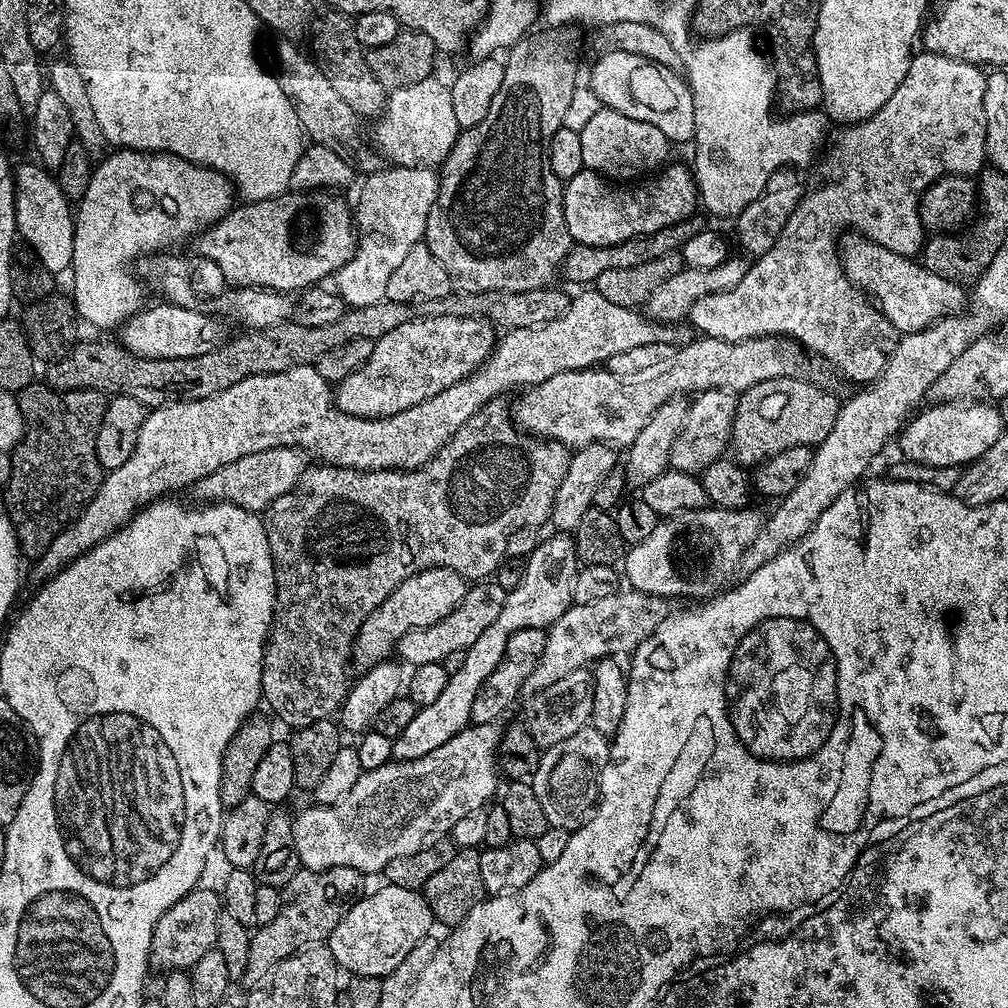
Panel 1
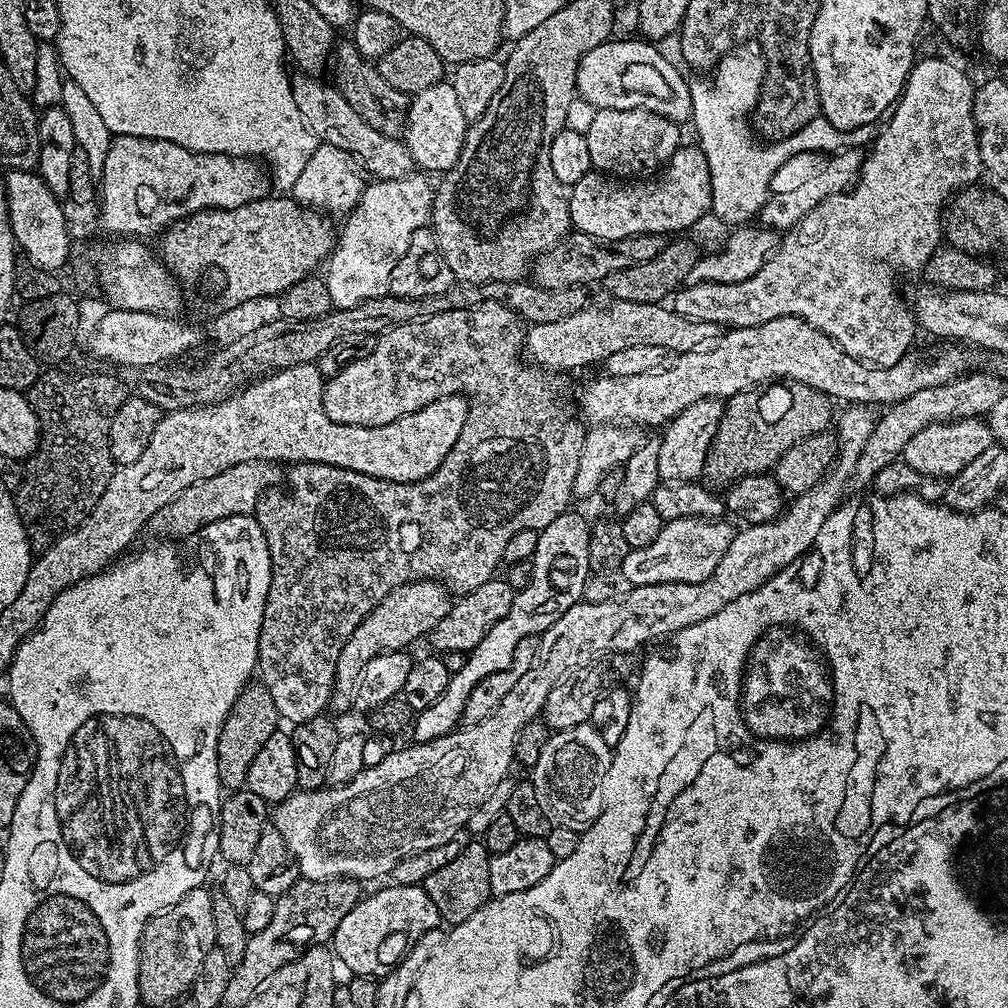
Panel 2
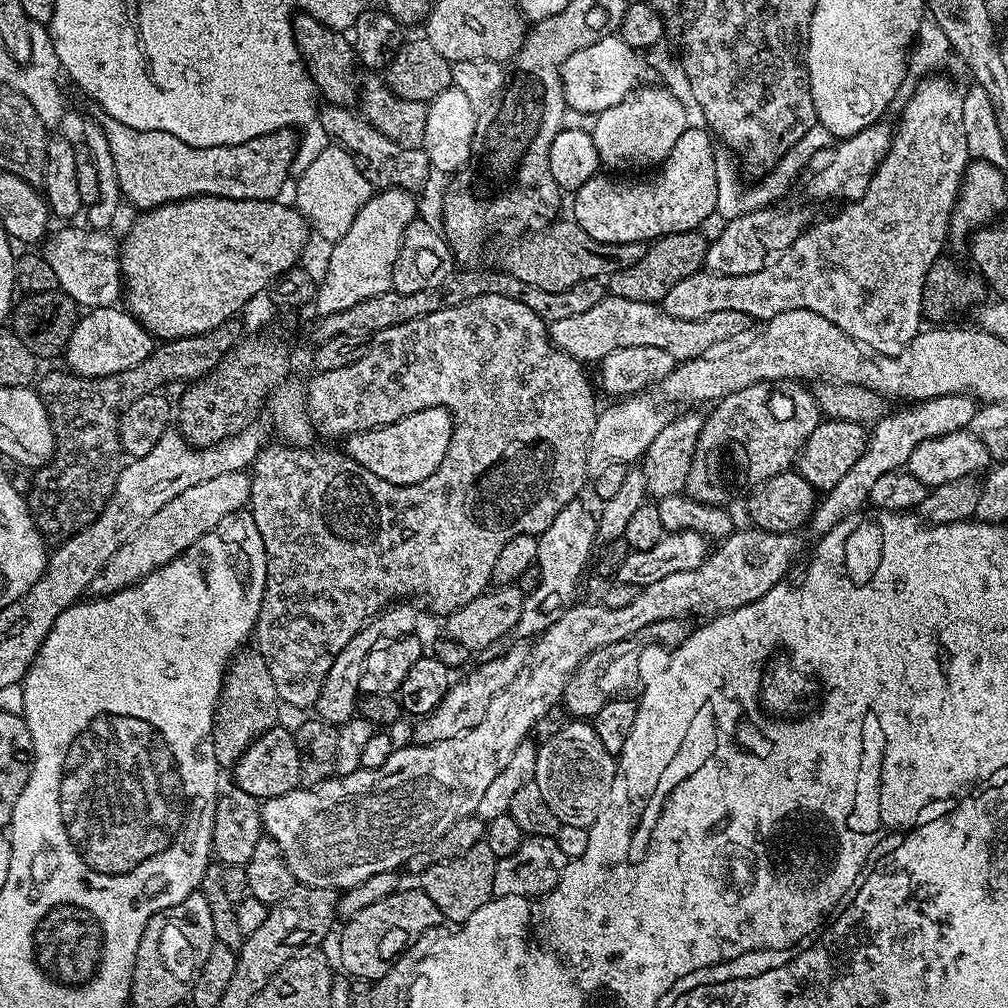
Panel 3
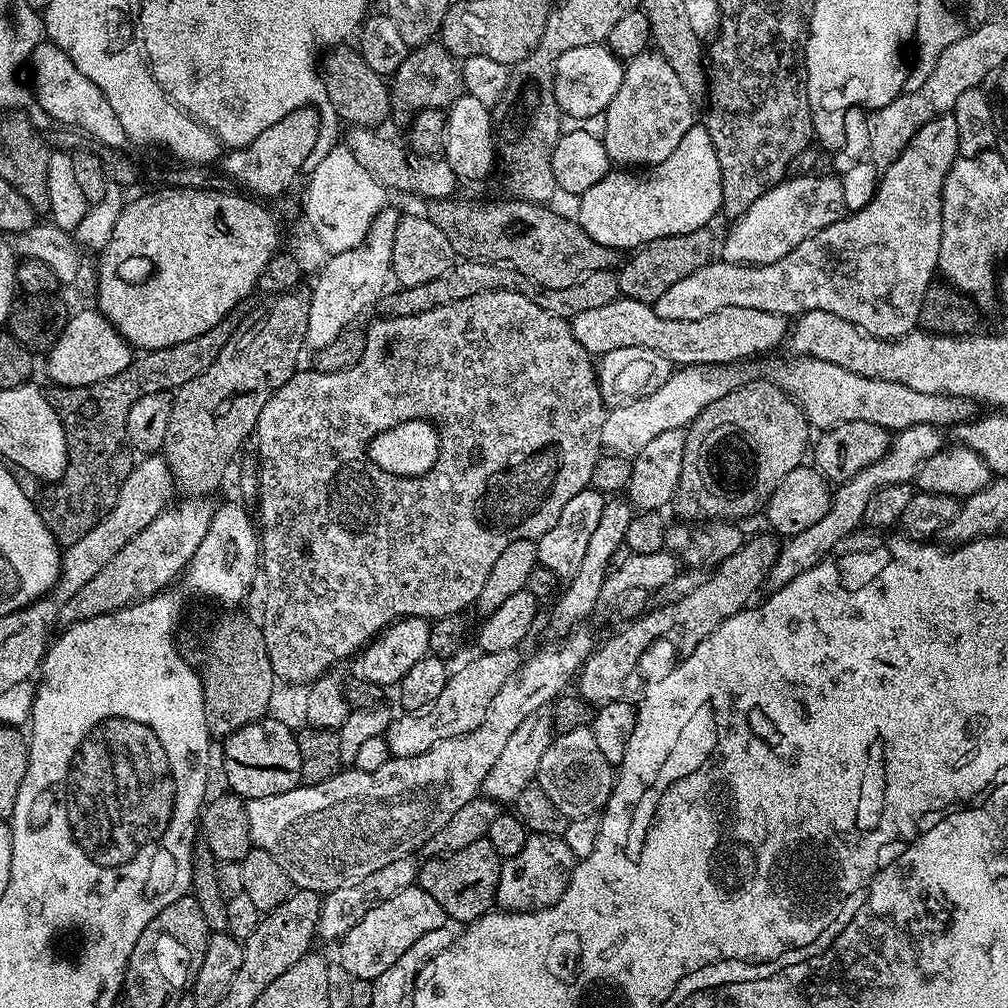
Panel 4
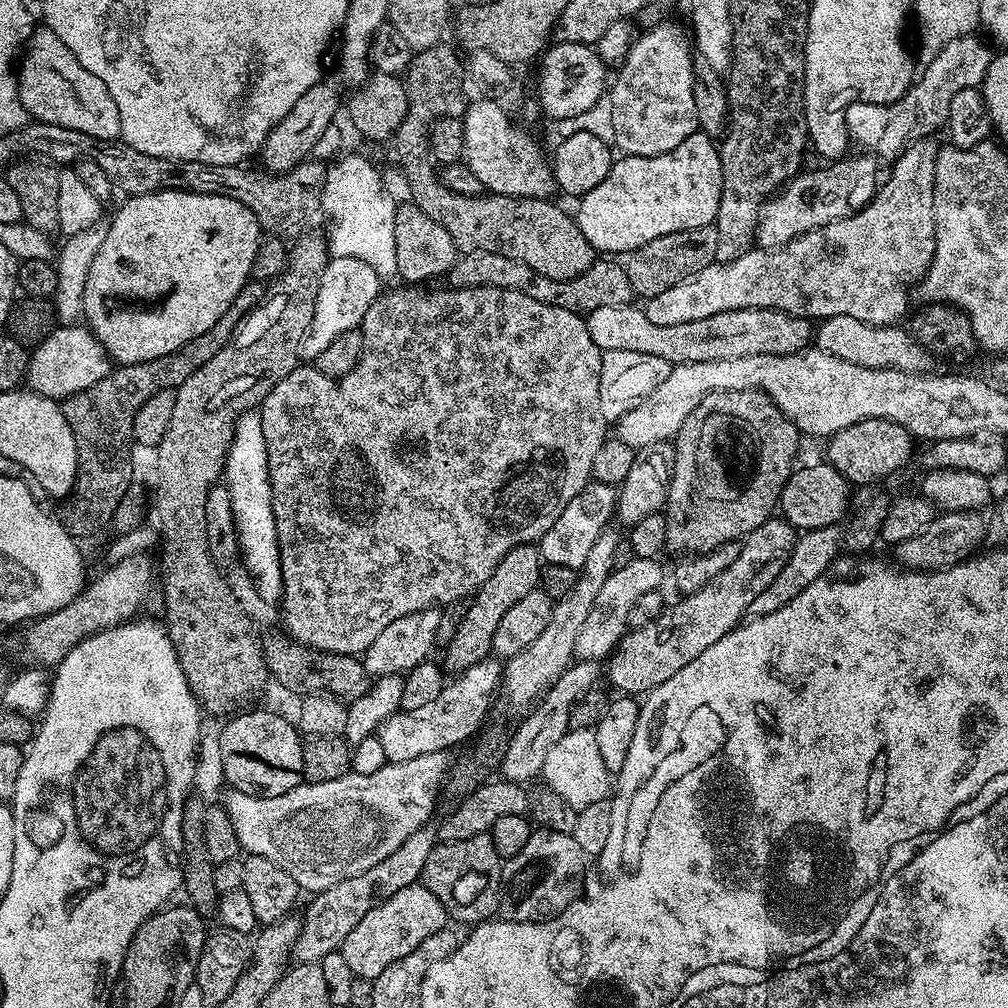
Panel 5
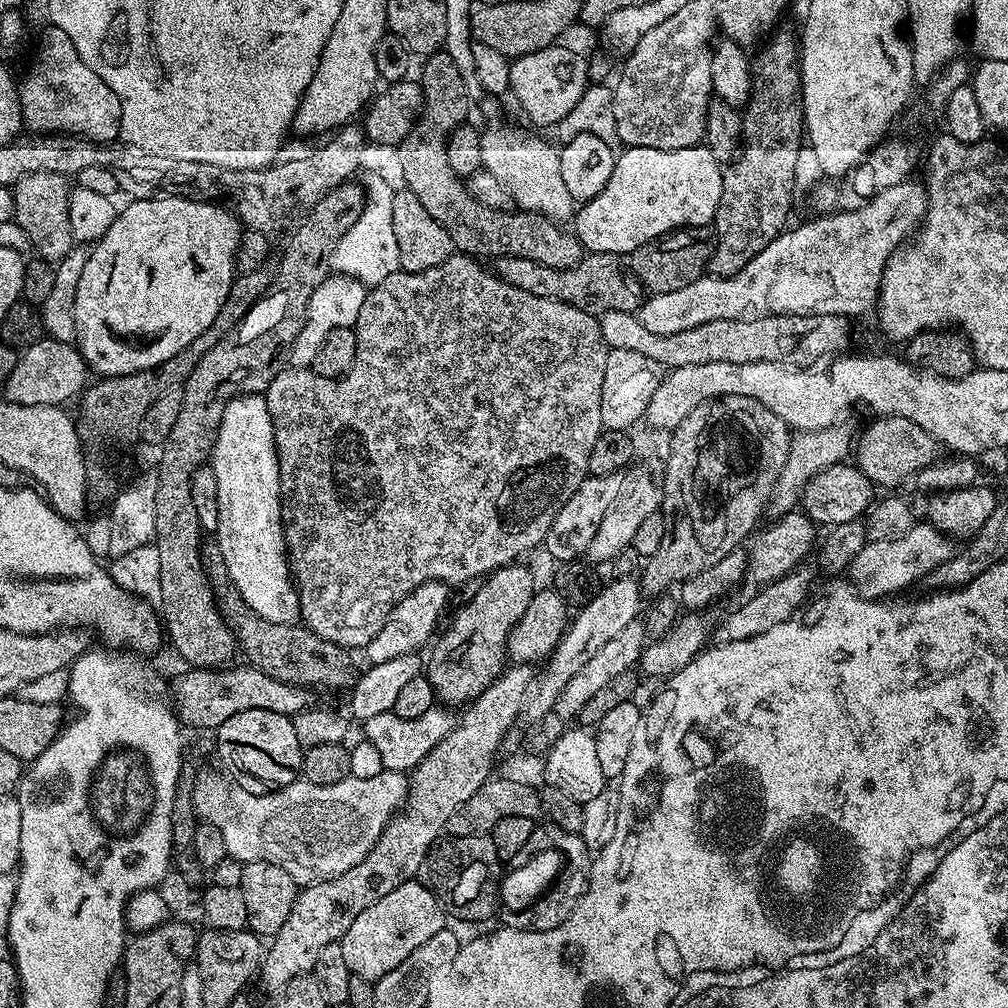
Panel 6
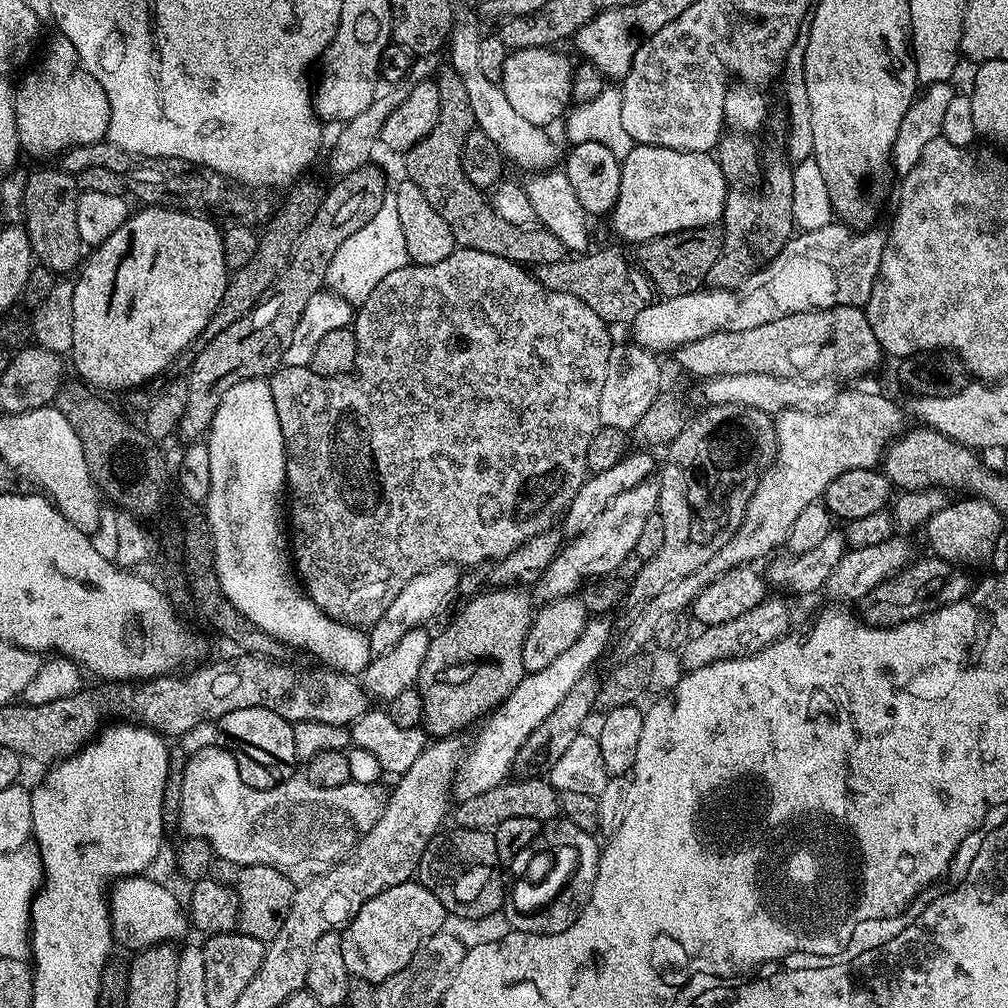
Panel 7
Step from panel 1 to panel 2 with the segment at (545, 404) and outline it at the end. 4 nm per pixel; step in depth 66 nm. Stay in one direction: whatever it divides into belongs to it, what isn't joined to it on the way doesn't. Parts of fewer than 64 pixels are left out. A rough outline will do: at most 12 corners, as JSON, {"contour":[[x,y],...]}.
{"contour":[[801,317],[733,328],[664,372],[601,374],[592,426],[660,424],[790,380],[887,406],[966,368],[956,352],[878,368]]}

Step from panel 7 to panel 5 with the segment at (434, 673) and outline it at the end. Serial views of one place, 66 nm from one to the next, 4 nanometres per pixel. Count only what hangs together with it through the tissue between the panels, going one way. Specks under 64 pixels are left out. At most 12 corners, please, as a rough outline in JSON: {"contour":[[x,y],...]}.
{"contour":[[535,543],[514,546],[471,597],[448,644],[456,670],[489,659],[494,630],[537,591]]}

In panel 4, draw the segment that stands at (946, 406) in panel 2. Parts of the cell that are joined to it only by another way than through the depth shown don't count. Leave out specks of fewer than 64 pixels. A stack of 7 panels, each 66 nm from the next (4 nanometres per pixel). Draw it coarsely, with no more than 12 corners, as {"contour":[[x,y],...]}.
{"contour":[[899,429],[878,462],[837,483],[828,512],[787,537],[768,572],[782,588],[864,524],[879,488],[912,484],[946,440]]}

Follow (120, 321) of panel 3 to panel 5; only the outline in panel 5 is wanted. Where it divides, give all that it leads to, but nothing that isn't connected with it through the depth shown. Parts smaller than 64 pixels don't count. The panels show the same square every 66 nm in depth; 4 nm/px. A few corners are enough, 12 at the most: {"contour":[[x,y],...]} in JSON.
{"contour":[[87,327],[31,349],[26,384],[63,402],[113,367]]}

